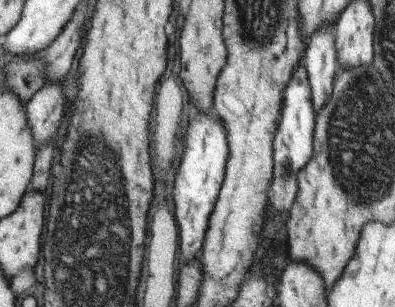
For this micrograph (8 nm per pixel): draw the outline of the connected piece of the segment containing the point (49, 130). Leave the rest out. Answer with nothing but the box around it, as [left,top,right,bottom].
[26,81,63,147]

